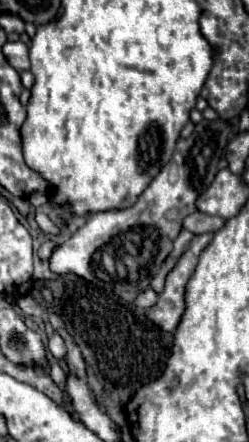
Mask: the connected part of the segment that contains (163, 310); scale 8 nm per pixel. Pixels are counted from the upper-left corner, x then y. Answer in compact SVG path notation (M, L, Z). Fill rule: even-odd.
M199 234L193 238L191 248L179 258L177 266L169 272L165 280L165 290L159 294L159 302L155 308L147 310L149 320L159 324L163 330L173 332L181 314L185 312L185 286L199 262L199 254L213 240L213 234Z

